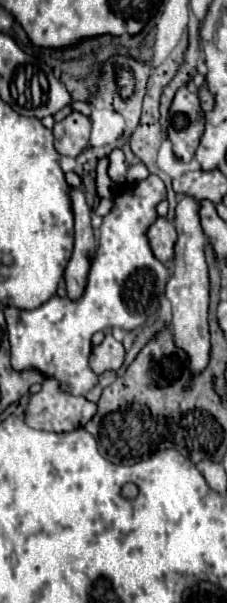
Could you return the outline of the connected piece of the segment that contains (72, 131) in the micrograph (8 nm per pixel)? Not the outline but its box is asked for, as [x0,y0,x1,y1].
[54,112,92,158]

